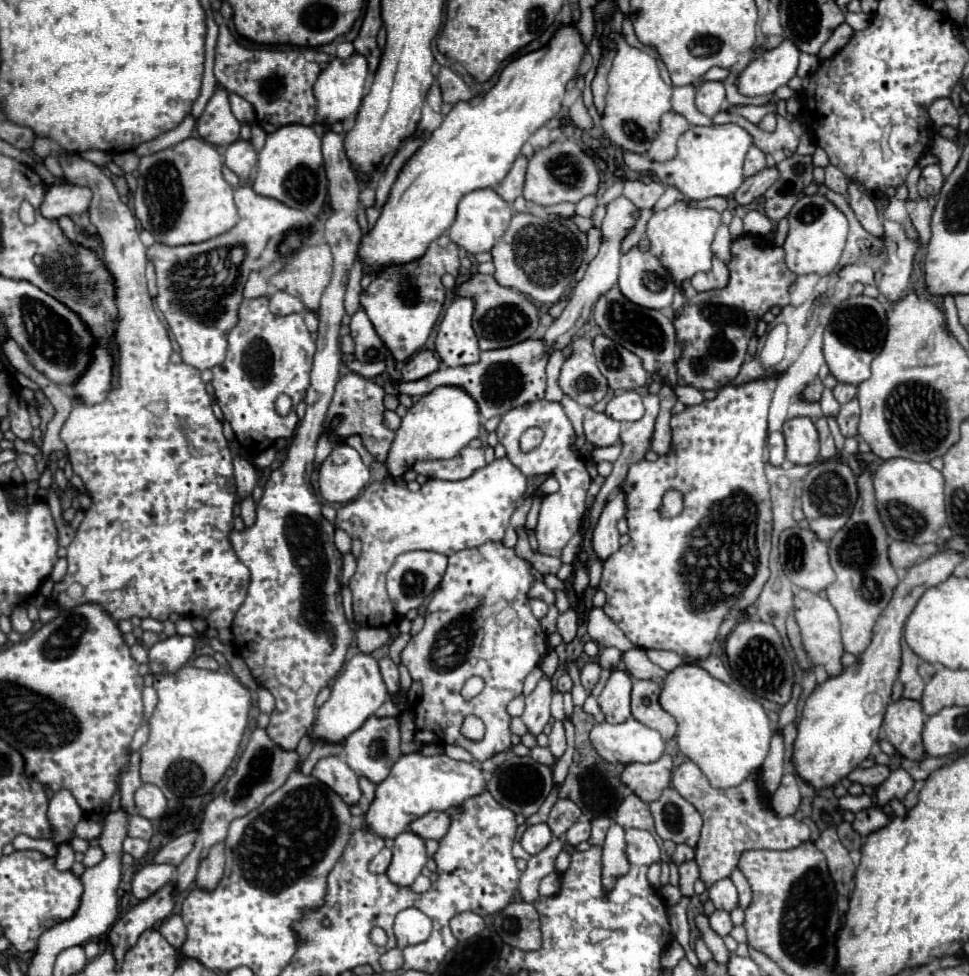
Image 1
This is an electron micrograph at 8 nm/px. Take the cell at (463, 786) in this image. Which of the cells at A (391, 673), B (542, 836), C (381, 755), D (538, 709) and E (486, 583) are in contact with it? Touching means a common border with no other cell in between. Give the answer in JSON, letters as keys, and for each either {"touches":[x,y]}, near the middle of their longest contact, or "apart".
{"A":"apart","B":"apart","C":{"touches":[390,770]},"D":"apart","E":{"touches":[411,752]}}

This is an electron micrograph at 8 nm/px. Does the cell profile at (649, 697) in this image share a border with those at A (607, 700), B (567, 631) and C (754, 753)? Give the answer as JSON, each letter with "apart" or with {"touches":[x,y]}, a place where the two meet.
{"A":{"touches":[630,698]},"B":"apart","C":{"touches":[667,712]}}

